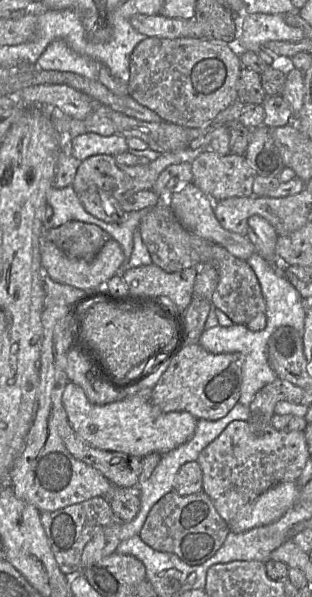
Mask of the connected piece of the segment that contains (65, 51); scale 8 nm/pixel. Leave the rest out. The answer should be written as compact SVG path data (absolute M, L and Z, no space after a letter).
M64 41L52 42L41 54L36 66L42 70L73 72L89 79L98 80L97 62L75 52Z

